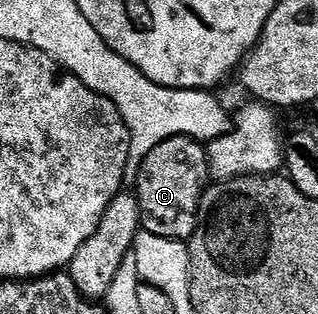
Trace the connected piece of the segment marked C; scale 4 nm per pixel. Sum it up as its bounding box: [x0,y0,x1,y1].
[136,137,211,242]

